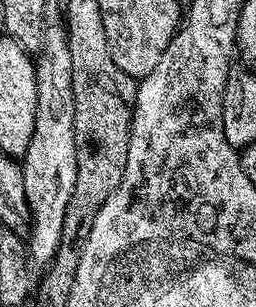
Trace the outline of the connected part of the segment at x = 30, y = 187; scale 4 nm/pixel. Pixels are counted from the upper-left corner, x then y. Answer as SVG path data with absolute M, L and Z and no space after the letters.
M49 24L44 30L44 47L36 61L36 90L38 99L34 135L22 158L24 194L30 218L26 244L31 264L47 267L60 246L66 207L74 195L78 179L75 158L74 87L71 86L70 49L67 47L67 34L63 24Z

